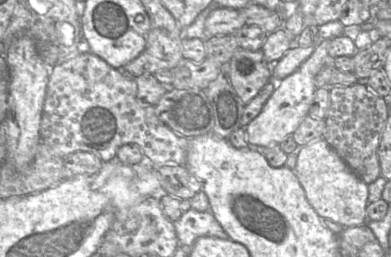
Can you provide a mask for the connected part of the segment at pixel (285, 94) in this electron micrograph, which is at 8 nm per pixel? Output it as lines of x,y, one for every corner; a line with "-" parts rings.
329,40
322,41
297,71
278,81
278,85
260,114
246,127
247,142
250,147
268,147
280,144
286,137
293,135
303,119
308,116
317,90
315,77
329,61
334,60
328,54
328,43

